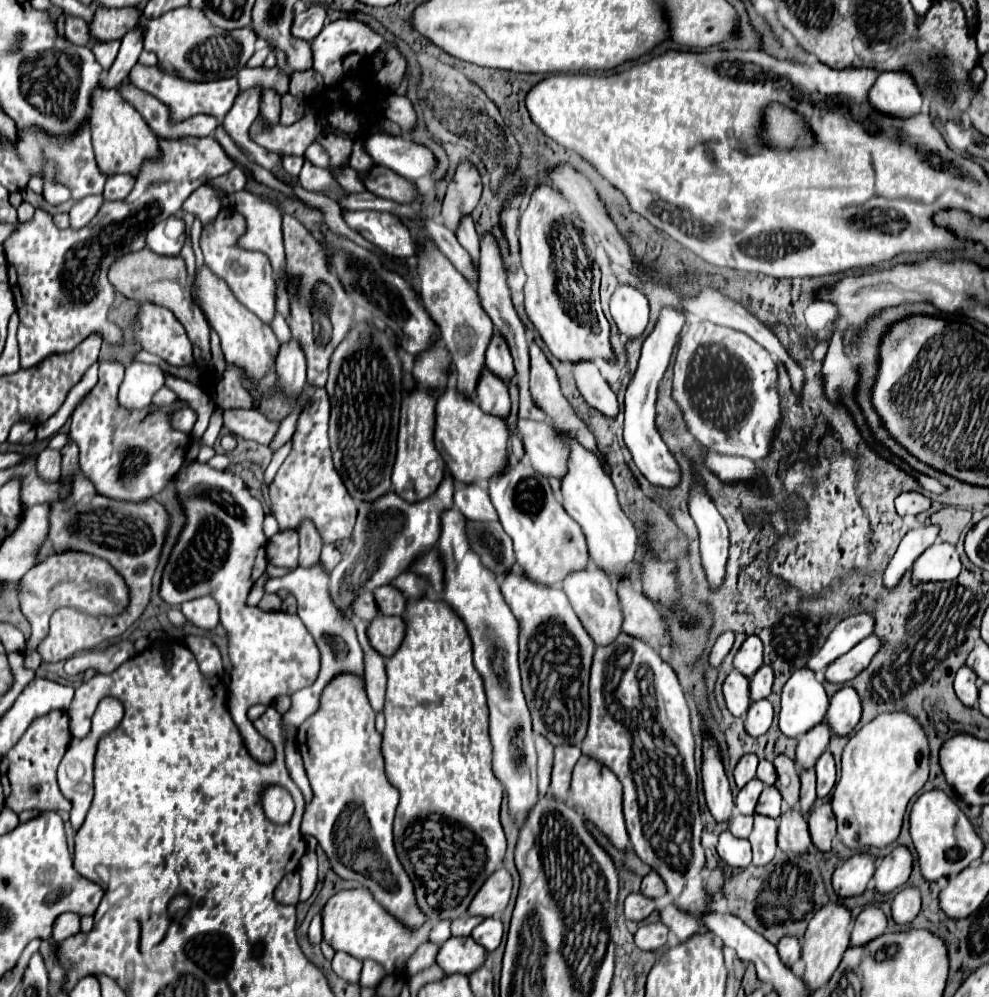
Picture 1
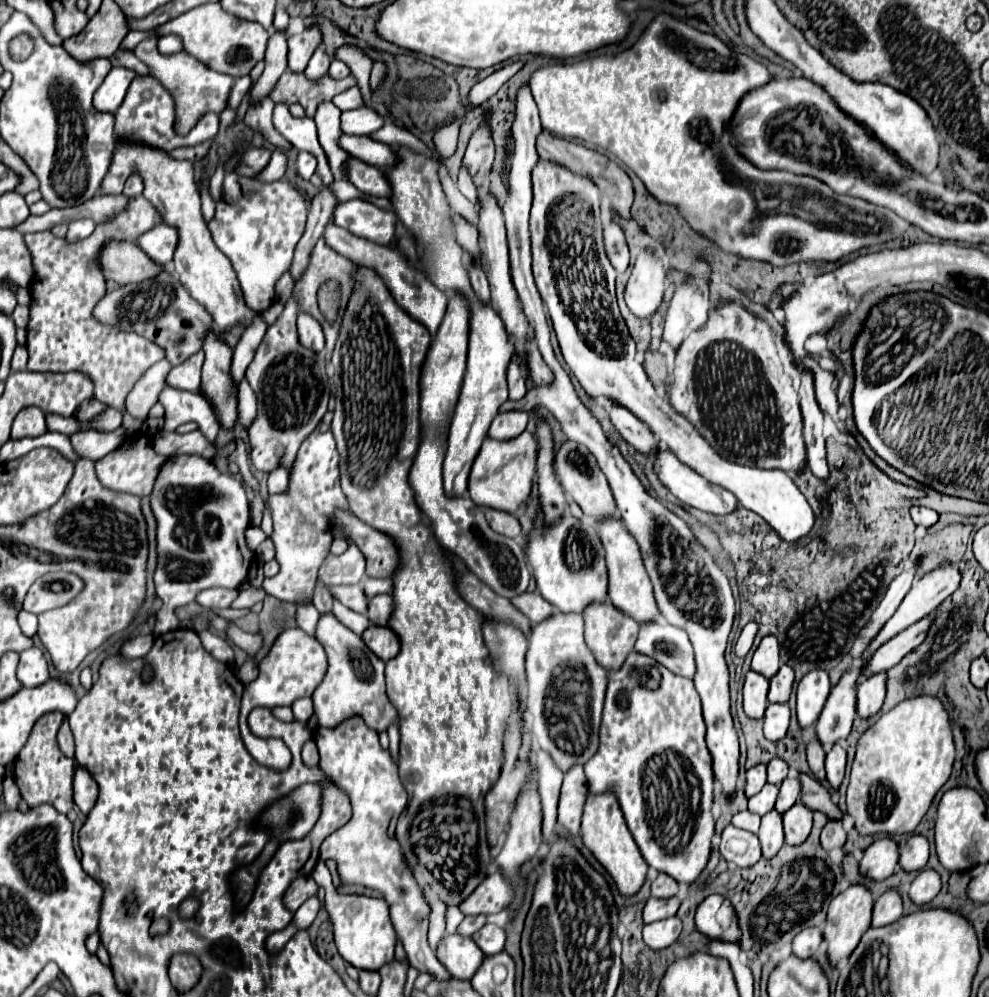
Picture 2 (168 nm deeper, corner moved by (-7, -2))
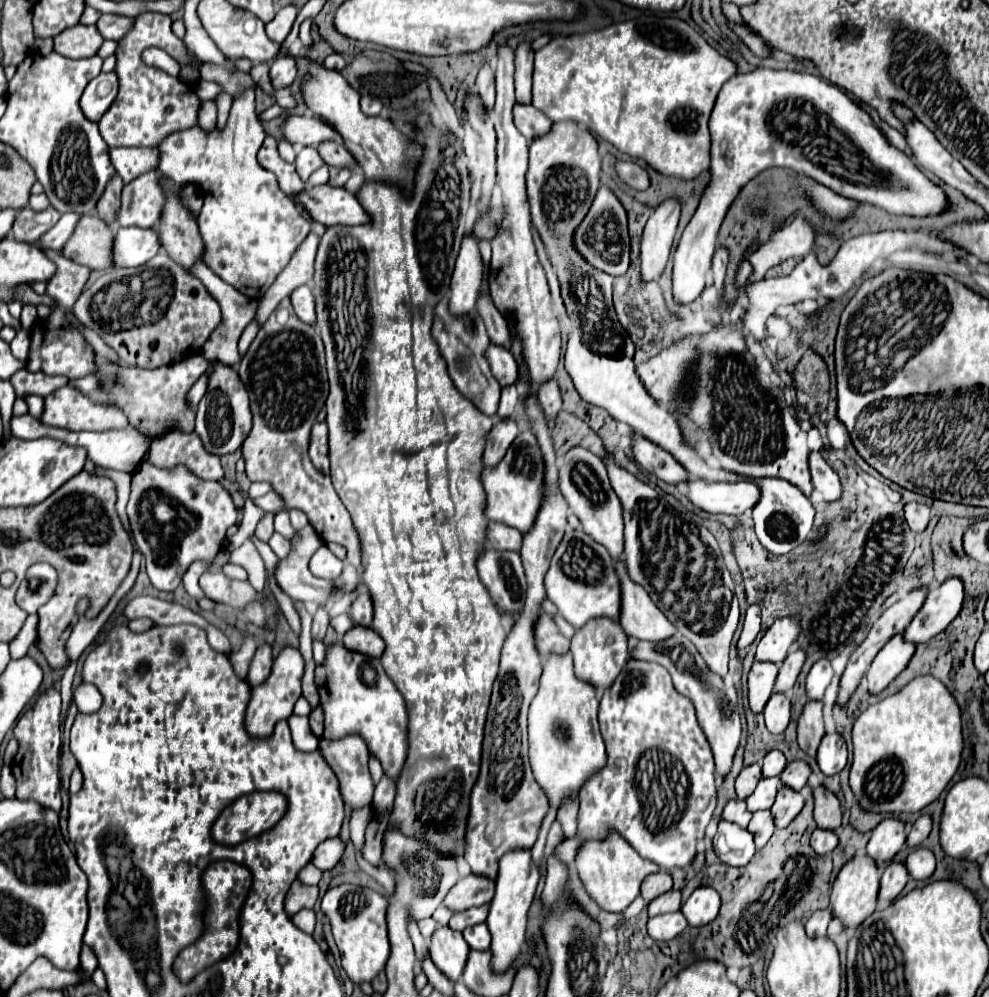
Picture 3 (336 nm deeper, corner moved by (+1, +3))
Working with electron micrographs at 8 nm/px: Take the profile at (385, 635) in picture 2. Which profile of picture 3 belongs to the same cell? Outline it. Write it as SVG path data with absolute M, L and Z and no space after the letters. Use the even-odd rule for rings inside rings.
M352 627L344 639L344 647L350 651L358 651L368 657L380 657L384 653L384 641L382 637L370 629L370 627Z

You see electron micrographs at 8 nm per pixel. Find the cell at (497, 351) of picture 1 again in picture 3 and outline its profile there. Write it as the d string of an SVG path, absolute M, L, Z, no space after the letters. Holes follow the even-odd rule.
M504 387L500 407L498 407L498 417L500 419L512 417L516 413L516 405L518 405L518 389L516 387Z

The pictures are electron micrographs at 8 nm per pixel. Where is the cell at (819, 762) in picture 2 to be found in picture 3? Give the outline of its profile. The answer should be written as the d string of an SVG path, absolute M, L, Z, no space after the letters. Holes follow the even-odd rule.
M808 701L798 719L798 745L810 757L816 757L820 739L824 737L822 701Z

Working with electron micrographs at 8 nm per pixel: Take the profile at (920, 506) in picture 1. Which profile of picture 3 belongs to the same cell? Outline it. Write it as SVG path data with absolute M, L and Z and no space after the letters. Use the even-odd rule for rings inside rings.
M906 503L904 513L906 513L906 521L908 521L912 531L920 533L920 531L924 531L928 527L928 521L930 521L930 507L928 505Z

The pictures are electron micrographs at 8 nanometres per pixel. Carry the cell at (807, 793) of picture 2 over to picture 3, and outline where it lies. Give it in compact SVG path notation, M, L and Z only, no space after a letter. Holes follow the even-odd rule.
M816 787L814 791L814 799L816 799L816 807L814 807L814 819L818 823L820 829L830 829L836 831L842 825L842 807L840 801L834 793L830 793L824 787Z

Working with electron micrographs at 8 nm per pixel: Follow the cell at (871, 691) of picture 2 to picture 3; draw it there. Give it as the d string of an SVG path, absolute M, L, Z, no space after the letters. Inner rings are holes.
M904 633L894 635L882 647L882 651L874 657L874 661L870 665L870 671L866 675L868 691L870 693L884 691L888 687L888 683L908 667L914 653L916 653L916 643L906 641Z

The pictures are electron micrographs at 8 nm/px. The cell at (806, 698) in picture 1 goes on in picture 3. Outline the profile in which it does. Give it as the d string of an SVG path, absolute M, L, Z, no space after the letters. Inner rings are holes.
M828 659L816 661L814 667L812 667L810 673L808 673L808 679L806 679L808 697L814 699L814 701L822 701L824 691L826 691L826 687L830 685L832 677L834 677L834 669L832 669L830 661L828 661Z

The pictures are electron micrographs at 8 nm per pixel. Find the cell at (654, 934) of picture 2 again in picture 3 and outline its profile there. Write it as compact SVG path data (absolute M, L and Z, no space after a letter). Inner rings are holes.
M680 911L666 913L666 915L658 915L658 917L650 917L648 935L656 941L670 941L670 939L678 937L686 927L688 927L688 921Z

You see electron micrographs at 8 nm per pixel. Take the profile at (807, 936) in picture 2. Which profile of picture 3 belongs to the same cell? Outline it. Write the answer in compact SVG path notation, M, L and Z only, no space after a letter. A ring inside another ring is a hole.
M820 909L806 921L806 933L810 933L810 937L824 937L830 921L832 921L832 911Z

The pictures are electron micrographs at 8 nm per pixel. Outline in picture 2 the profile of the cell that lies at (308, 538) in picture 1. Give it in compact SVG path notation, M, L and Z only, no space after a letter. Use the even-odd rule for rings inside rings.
M320 580L316 582L312 604L318 608L318 612L328 612L328 610L332 610L332 596L330 596L330 590L328 590L328 586L322 584Z

